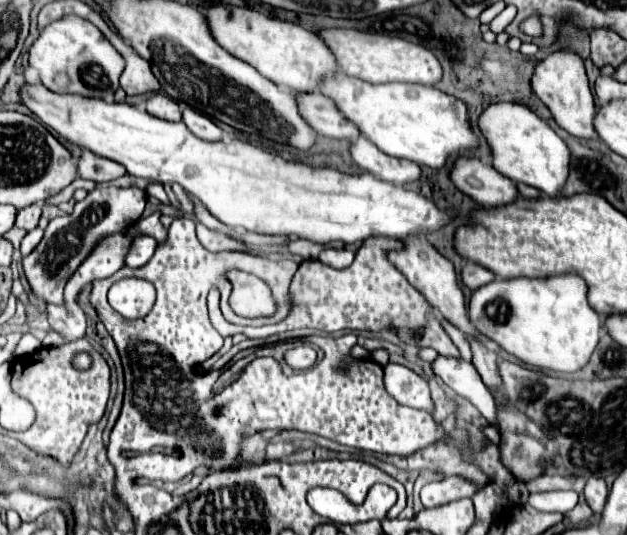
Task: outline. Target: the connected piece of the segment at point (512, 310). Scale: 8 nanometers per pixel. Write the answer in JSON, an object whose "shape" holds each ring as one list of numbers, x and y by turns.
{"shape":[[575,274,547,276,547,278,511,278,511,280,493,280,471,294,469,300,469,320,479,332,495,340,505,352,513,354,517,360,541,368,575,372,587,364,597,342,601,318,587,302,587,286]]}

